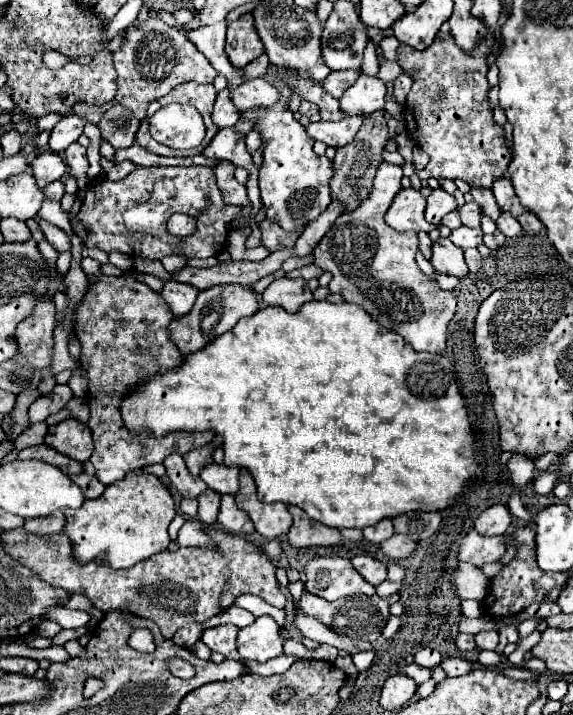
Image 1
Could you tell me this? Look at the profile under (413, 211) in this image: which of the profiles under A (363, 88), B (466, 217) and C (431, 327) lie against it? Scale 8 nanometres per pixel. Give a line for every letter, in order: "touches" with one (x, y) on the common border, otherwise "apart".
A: apart
B: apart
C: touches (390, 225)

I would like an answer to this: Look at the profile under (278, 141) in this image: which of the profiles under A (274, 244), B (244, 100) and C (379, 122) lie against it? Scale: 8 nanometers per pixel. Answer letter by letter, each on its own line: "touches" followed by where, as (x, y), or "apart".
A: touches (282, 227)
B: touches (272, 104)
C: touches (329, 179)

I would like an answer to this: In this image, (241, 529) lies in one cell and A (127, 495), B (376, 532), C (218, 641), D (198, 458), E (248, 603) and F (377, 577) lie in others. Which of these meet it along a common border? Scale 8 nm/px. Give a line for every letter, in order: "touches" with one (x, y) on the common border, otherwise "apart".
A: apart
B: apart
C: apart
D: apart
E: apart
F: apart

